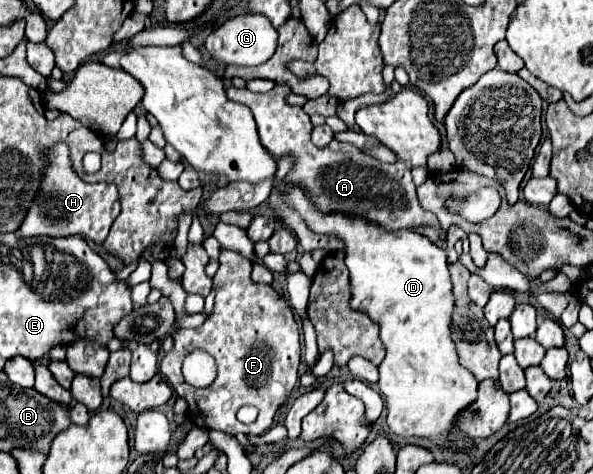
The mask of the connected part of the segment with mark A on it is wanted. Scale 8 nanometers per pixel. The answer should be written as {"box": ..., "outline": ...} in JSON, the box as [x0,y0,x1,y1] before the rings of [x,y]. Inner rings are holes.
{"box":[227,84,447,242],"outline":[[[275,84],[275,88],[265,94],[235,86],[227,88],[227,96],[231,100],[247,104],[251,108],[263,146],[267,146],[271,154],[277,154],[277,158],[281,158],[283,154],[295,156],[295,166],[287,174],[287,180],[299,182],[311,194],[311,198],[315,198],[315,204],[321,210],[331,208],[345,214],[371,218],[373,222],[377,220],[389,230],[433,226],[439,232],[441,240],[447,242],[447,232],[441,228],[435,214],[421,208],[415,194],[415,184],[411,180],[411,168],[407,166],[407,162],[397,160],[395,164],[385,164],[361,152],[359,148],[353,148],[351,144],[343,142],[339,142],[339,150],[317,148],[311,142],[313,124],[309,122],[309,116],[301,106],[291,106],[287,102],[289,94],[291,88],[287,84]]]}

